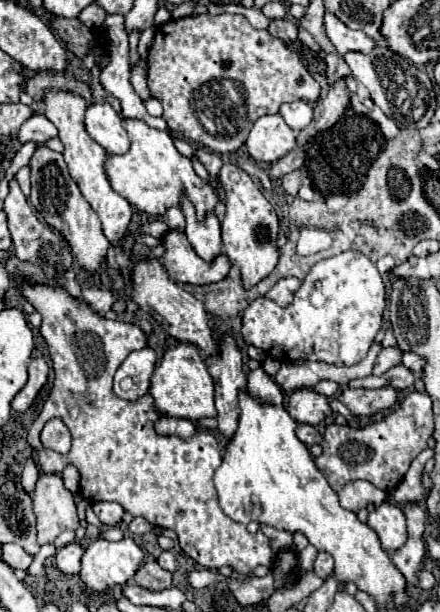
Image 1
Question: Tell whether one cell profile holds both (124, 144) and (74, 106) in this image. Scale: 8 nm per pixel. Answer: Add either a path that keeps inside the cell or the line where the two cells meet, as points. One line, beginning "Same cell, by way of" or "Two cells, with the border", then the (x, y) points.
Two cells, with the border (87, 106), (87, 110), (85, 113), (86, 132), (88, 132), (92, 140), (95, 140), (100, 146), (102, 146), (104, 150), (106, 150), (107, 154)

